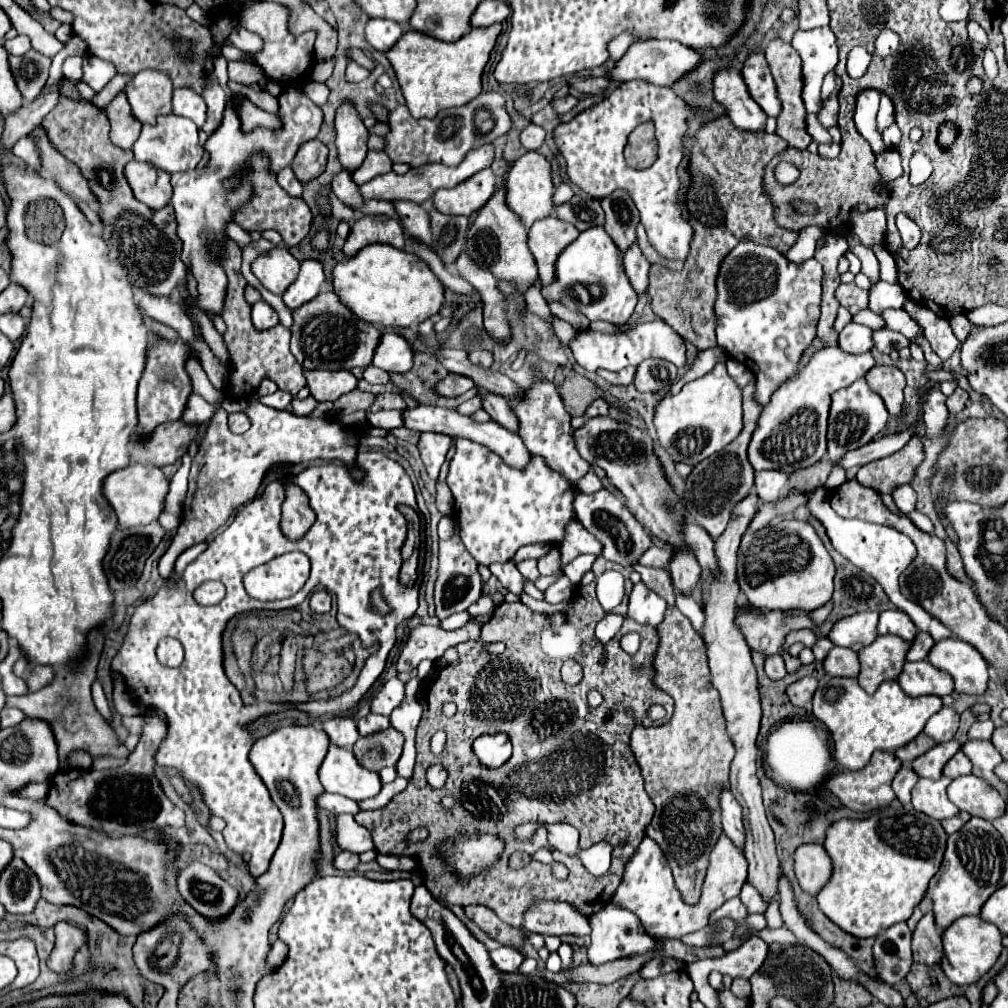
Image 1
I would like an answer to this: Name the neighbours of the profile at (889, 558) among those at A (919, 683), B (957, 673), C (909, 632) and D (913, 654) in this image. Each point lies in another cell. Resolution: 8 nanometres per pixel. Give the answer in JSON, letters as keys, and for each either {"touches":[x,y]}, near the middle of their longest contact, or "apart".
{"A":"apart","B":{"touches":[943,637]},"C":{"touches":[909,617]},"D":{"touches":[928,633]}}

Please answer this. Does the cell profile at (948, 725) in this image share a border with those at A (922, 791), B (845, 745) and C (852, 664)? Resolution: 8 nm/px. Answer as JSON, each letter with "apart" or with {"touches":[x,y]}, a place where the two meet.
{"A":"apart","B":{"touches":[929,718]},"C":"apart"}

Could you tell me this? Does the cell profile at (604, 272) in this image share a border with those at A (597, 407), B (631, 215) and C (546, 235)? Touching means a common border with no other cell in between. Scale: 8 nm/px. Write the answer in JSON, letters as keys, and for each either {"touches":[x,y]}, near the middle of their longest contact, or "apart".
{"A":"apart","B":{"touches":[612,239]},"C":{"touches":[557,258]}}

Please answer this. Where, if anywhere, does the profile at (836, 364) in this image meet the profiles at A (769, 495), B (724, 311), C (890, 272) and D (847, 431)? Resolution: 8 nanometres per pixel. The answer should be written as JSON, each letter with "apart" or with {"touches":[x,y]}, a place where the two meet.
{"A":{"touches":[773,469]},"B":{"touches":[781,385]},"C":"apart","D":{"touches":[829,408]}}

